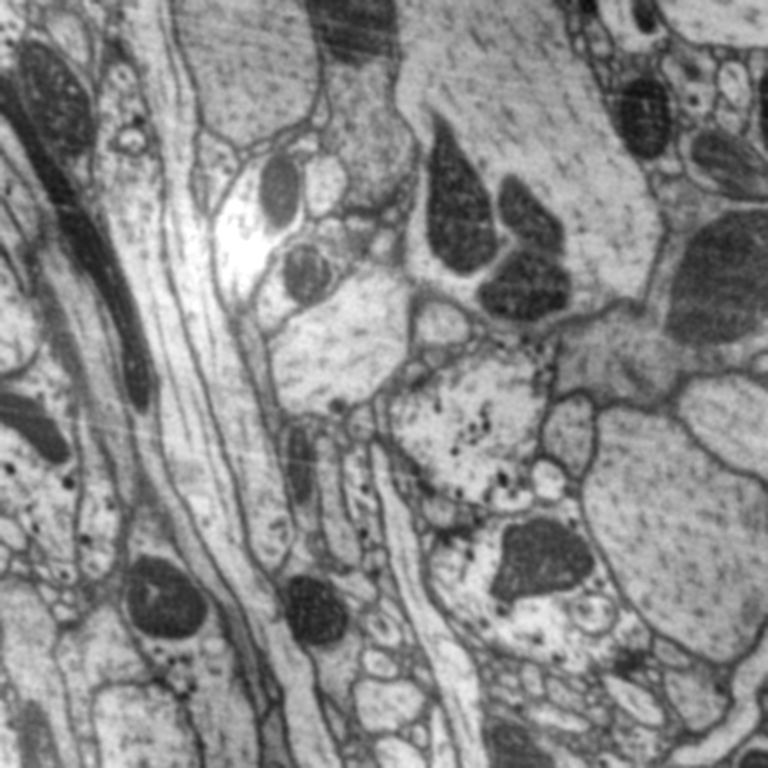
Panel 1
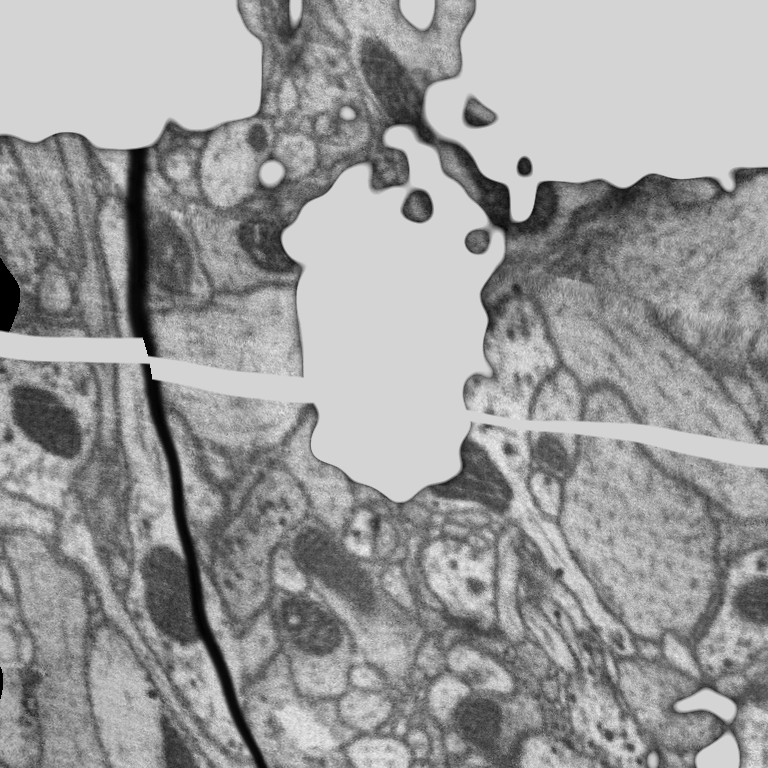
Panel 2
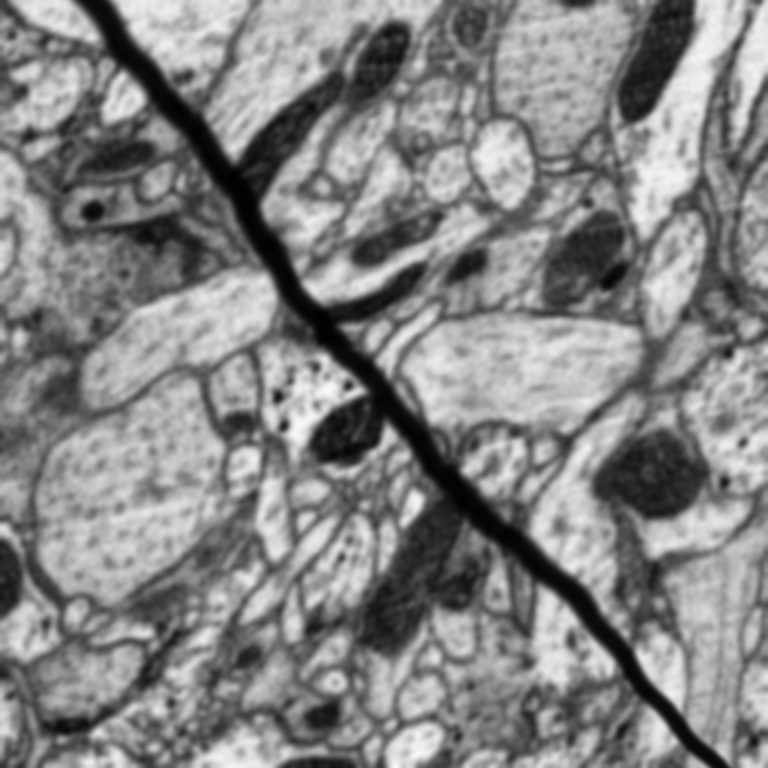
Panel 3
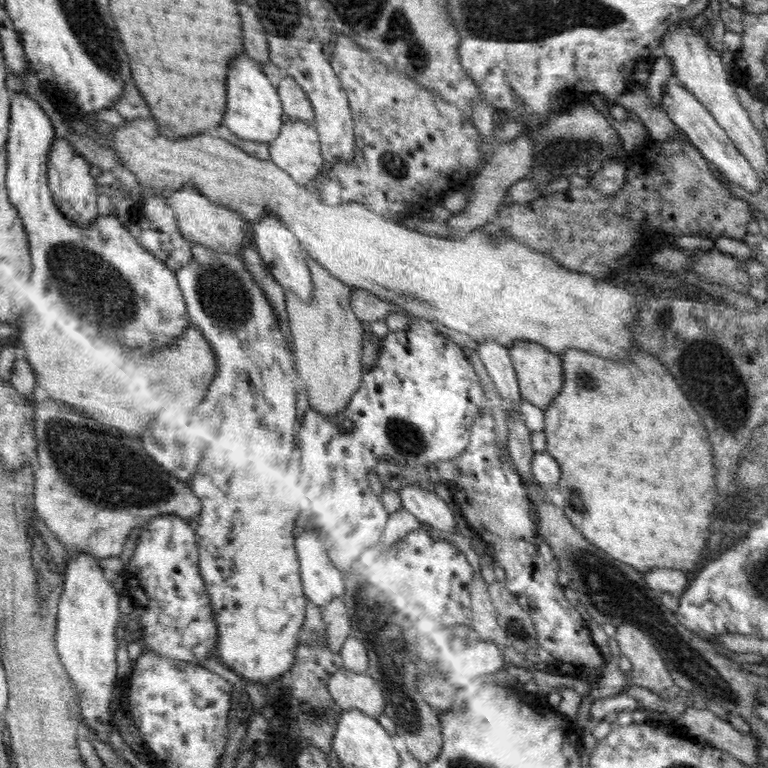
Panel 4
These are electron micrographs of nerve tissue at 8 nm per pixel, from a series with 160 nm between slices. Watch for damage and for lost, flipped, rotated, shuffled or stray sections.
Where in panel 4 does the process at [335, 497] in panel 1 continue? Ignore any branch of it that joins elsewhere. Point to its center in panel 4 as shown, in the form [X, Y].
[326, 335]

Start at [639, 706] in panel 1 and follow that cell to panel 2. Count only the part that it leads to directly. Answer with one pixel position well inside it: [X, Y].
[562, 655]

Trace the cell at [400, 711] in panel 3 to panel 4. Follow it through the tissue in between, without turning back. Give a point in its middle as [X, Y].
[353, 690]

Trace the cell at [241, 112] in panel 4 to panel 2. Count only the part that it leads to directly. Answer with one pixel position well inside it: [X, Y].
[233, 163]

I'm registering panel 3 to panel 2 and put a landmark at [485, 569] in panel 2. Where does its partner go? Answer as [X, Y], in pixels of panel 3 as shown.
[307, 557]

